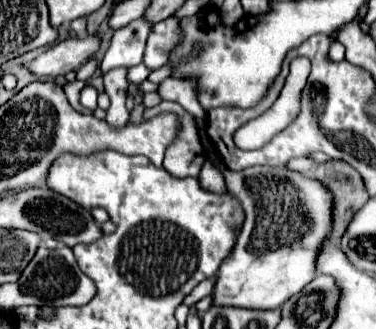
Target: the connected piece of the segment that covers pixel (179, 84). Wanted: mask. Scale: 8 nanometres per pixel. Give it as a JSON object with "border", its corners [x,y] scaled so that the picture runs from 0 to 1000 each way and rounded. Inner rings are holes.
{"border":[[[444,237],[418,261],[418,286],[428,292],[428,304],[465,304],[476,310],[487,328],[497,328],[519,359],[540,359],[545,334],[529,322],[524,298],[519,298],[519,255],[508,255],[508,243],[476,243],[476,237]]]}

